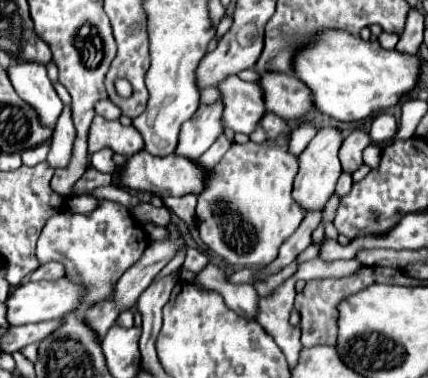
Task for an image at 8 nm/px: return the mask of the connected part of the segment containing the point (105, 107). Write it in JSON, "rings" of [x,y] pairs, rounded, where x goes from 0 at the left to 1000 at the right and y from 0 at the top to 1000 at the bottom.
{"rings":[[[234,265],[224,275],[224,302],[243,307],[248,317],[276,317],[280,312],[280,286],[271,275],[262,275],[257,265]]]}

